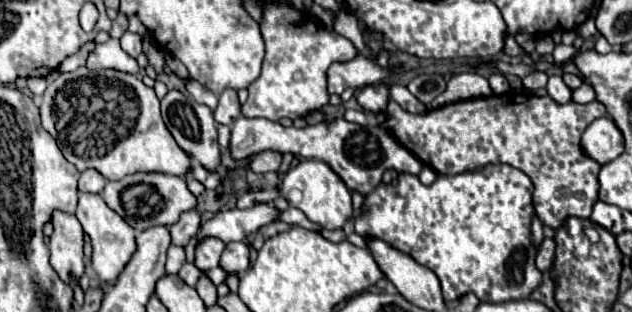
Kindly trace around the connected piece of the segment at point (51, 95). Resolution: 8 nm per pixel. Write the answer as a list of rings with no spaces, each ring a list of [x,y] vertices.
[[[86,66],[76,72],[60,74],[52,84],[48,84],[42,94],[40,104],[42,126],[52,138],[58,142],[64,158],[72,162],[80,172],[86,168],[96,168],[108,180],[120,180],[126,174],[134,172],[164,172],[174,176],[184,176],[190,168],[190,158],[172,134],[168,132],[162,116],[160,116],[160,100],[156,98],[154,88],[148,88],[138,76],[118,72],[118,70],[88,70]]]

